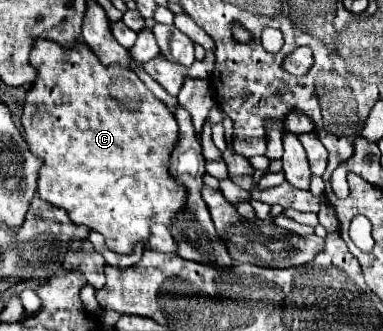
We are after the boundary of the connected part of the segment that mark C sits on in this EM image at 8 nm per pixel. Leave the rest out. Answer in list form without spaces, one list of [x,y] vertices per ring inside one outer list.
[[[41,39],[35,43],[29,61],[37,71],[37,79],[27,91],[21,123],[31,153],[43,161],[37,187],[39,197],[65,209],[73,223],[101,233],[105,245],[115,253],[129,255],[137,243],[147,245],[151,225],[171,225],[175,213],[187,203],[187,191],[169,173],[171,153],[179,141],[173,113],[131,69],[103,67],[83,41],[63,51],[57,43]]]

